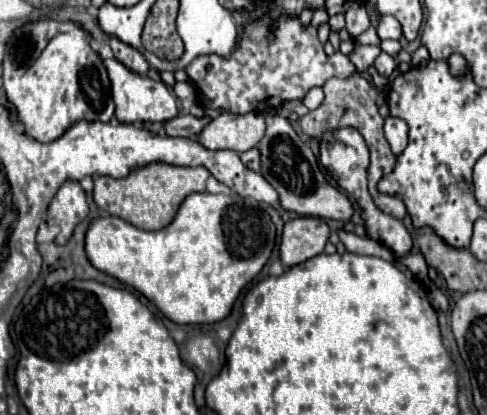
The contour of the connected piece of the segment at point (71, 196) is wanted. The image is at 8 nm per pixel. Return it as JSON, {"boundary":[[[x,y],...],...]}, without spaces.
{"boundary":[[[65,182],[53,196],[47,212],[47,224],[59,228],[55,236],[55,244],[63,246],[71,238],[73,228],[87,214],[89,214],[89,206],[79,182]]]}

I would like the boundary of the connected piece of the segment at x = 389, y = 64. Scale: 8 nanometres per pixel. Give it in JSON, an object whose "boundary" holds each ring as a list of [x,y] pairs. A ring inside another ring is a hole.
{"boundary":[[[381,52],[381,54],[377,56],[377,60],[375,60],[375,64],[373,64],[373,66],[377,68],[377,72],[379,72],[379,74],[383,74],[383,76],[389,76],[389,74],[393,72],[393,68],[397,66],[397,60],[395,60],[395,58],[391,58],[389,54]]]}

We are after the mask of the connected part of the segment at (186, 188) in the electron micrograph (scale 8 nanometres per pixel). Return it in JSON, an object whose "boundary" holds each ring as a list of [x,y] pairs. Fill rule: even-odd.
{"boundary":[[[155,162],[133,170],[127,178],[121,180],[109,176],[95,176],[93,198],[95,204],[111,216],[119,216],[141,230],[161,230],[175,218],[181,202],[189,194],[205,192],[205,184],[209,176],[211,176],[209,170],[203,166],[181,168],[181,166]]]}

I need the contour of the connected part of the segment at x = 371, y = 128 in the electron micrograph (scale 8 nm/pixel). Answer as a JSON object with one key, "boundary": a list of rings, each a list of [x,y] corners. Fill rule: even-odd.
{"boundary":[[[349,76],[349,80],[341,80],[341,78],[329,78],[325,84],[323,84],[323,92],[325,92],[325,100],[323,104],[317,108],[317,110],[311,110],[307,112],[299,122],[301,122],[301,130],[311,136],[311,138],[317,138],[321,140],[325,132],[335,132],[339,128],[355,128],[359,130],[359,134],[365,138],[367,142],[367,148],[369,148],[369,168],[367,168],[367,180],[369,180],[369,194],[375,202],[375,206],[379,210],[383,210],[385,214],[397,218],[397,220],[403,220],[407,216],[407,208],[401,200],[397,200],[395,196],[385,196],[381,192],[377,192],[377,180],[385,174],[385,172],[391,172],[393,170],[393,164],[395,164],[395,154],[391,152],[389,148],[389,142],[385,140],[385,134],[383,134],[383,118],[379,116],[379,110],[377,110],[377,104],[375,100],[371,98],[371,86],[369,82],[363,78],[363,76]]]}

